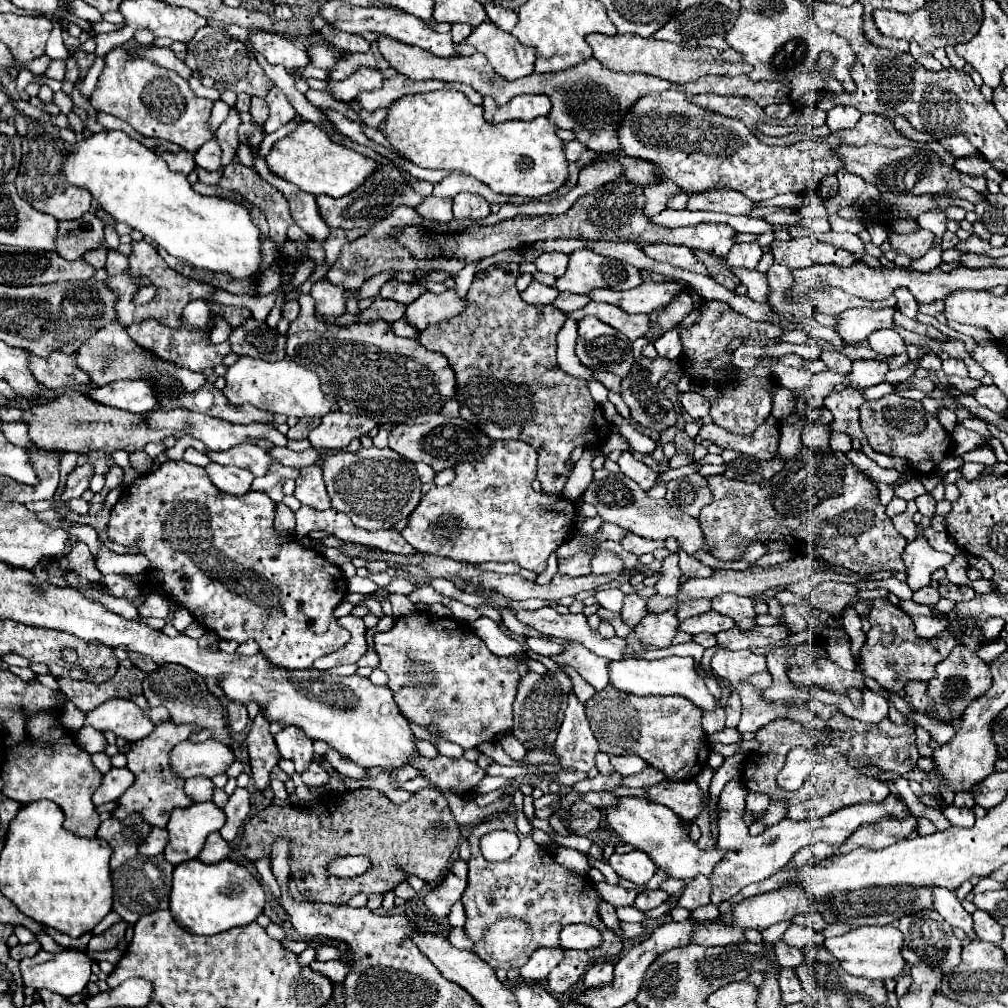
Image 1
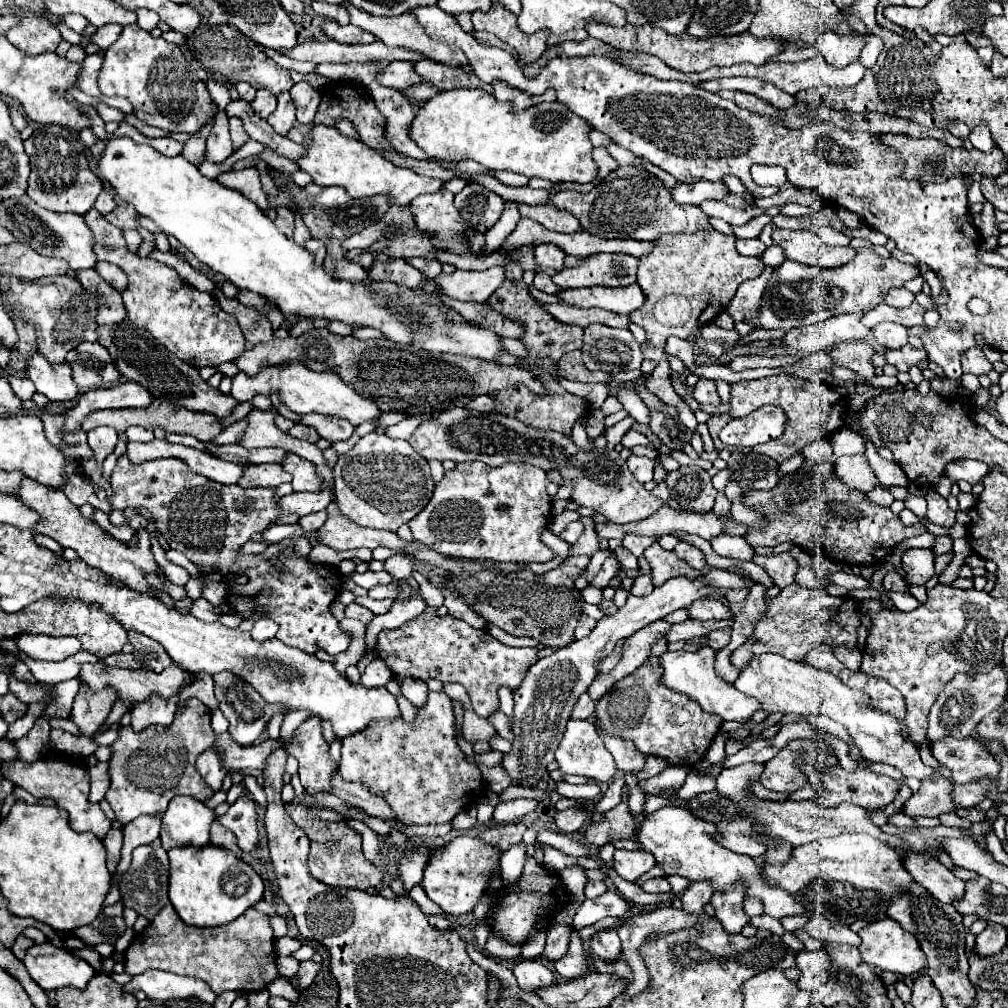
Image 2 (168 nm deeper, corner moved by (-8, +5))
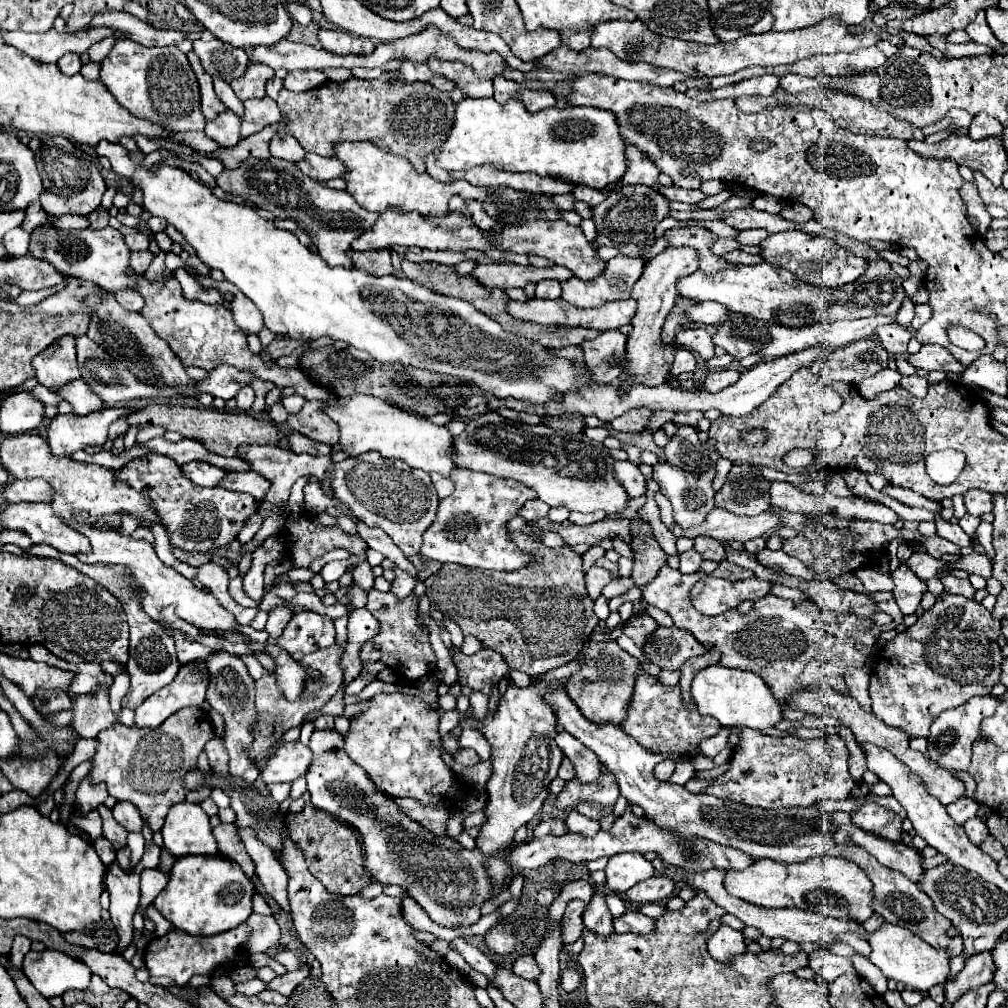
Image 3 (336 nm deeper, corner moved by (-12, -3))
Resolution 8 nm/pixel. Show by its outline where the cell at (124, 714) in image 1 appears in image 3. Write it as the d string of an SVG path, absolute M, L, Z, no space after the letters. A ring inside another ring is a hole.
M190 662L186 666L180 666L178 676L168 686L148 696L142 706L136 708L134 726L156 728L180 708L202 706L208 678L210 674L204 662Z

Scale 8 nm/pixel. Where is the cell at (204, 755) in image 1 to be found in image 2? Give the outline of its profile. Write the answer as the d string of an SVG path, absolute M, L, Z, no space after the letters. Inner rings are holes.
M220 734L218 742L214 744L216 752L224 752L226 758L222 760L222 766L224 768L236 768L236 770L242 770L242 768L258 768L258 770L264 770L266 768L266 758L280 746L284 746L286 740L278 738L278 740L264 740L262 744L256 744L256 746L234 746L234 740L230 738L230 734Z

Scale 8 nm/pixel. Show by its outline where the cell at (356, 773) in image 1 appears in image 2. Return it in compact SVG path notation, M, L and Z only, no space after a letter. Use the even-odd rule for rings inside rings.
M428 692L424 708L418 708L414 722L406 722L402 716L394 720L372 722L366 730L342 738L342 758L338 772L346 782L360 782L372 794L382 796L390 808L398 814L398 822L404 824L442 824L450 822L470 802L482 798L484 782L474 764L464 760L464 752L456 744L456 728L450 698L444 692Z

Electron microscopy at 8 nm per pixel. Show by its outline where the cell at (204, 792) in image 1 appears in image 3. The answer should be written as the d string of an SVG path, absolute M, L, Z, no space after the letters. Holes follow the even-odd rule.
M212 738L206 748L204 748L208 760L210 760L210 768L214 770L216 776L228 776L228 754L226 748L222 746L222 738Z

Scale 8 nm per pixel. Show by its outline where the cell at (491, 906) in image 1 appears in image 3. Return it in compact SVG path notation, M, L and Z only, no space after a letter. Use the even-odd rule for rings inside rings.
M564 968L562 978L560 978L560 986L562 986L566 992L572 992L572 990L576 990L580 984L582 984L582 978L580 978L580 974L578 974L578 968Z

